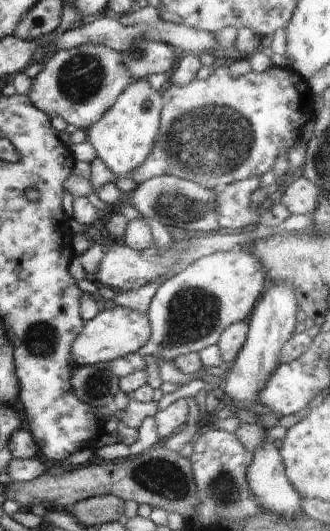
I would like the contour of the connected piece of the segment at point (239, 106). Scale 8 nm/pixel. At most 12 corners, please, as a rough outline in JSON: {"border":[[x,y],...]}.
{"border":[[292,68],[162,90],[134,182],[261,178],[314,119]]}

